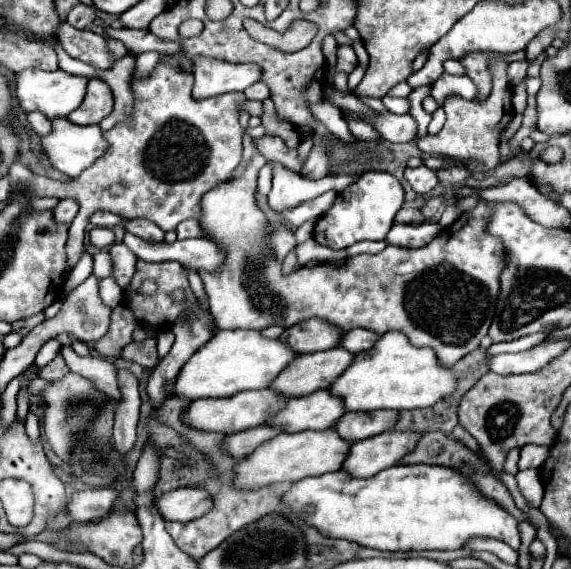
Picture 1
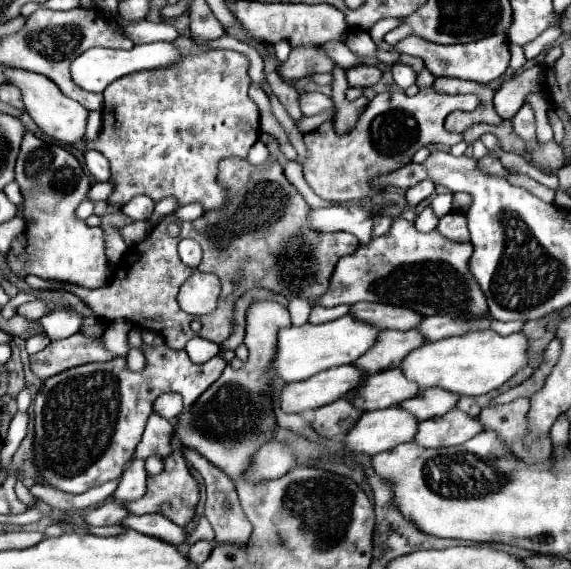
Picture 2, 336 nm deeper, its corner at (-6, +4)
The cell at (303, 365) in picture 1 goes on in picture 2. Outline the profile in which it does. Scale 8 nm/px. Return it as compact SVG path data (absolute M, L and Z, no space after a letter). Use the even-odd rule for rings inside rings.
M415 329L409 331L383 331L377 335L375 345L359 357L353 367L365 371L365 373L379 373L391 367L397 367L399 361L413 349L423 345L423 337L415 333Z

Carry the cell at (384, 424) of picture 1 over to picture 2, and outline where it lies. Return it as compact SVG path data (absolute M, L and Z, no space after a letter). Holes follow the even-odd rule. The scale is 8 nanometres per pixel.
M425 389L423 393L419 393L419 397L403 401L399 407L415 415L417 421L423 421L447 413L455 407L457 399L459 397L455 397L455 393L447 393L445 389Z

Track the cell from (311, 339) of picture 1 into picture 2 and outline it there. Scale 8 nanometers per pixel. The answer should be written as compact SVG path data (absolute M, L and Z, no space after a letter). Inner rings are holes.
M355 303L349 307L349 315L357 321L375 325L377 329L395 329L395 331L409 331L423 317L419 313L411 313L411 309L385 305L385 303Z

